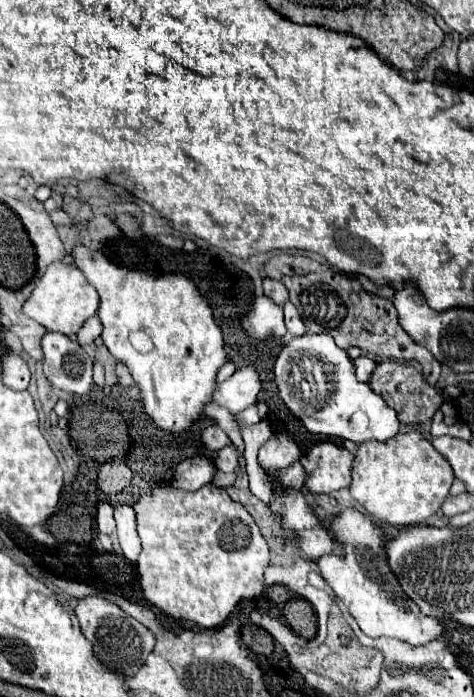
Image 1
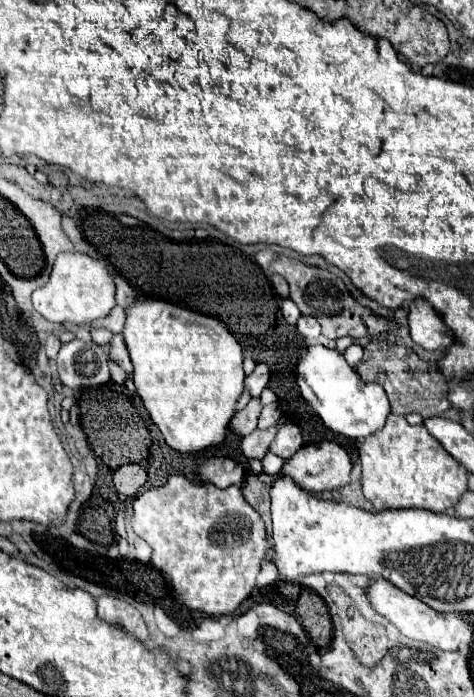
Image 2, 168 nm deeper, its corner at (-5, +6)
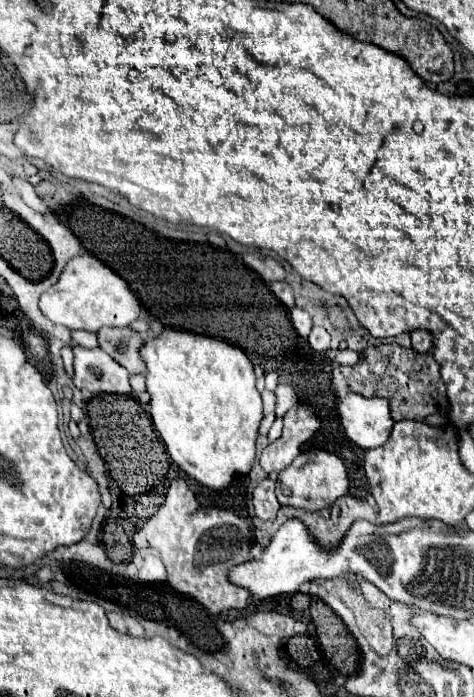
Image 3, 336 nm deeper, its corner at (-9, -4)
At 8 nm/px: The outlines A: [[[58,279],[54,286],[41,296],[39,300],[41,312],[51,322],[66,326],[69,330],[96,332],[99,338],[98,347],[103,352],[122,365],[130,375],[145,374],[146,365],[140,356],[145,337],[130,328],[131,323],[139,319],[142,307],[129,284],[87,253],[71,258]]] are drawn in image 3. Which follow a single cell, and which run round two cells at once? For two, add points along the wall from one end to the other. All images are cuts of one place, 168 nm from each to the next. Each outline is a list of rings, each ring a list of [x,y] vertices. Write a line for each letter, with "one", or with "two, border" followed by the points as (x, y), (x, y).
A: two, border (129, 326), (102, 326), (97, 332)

